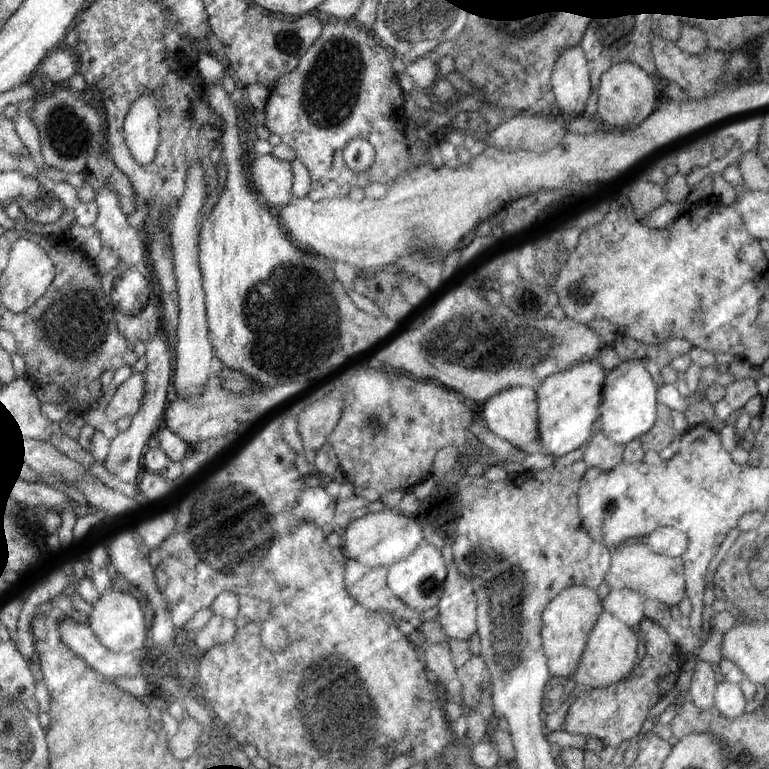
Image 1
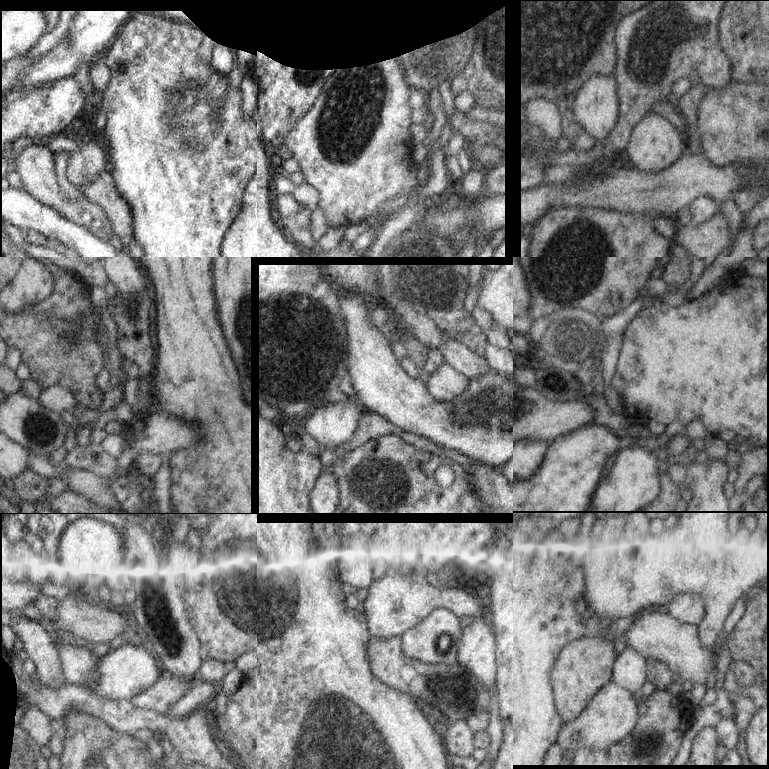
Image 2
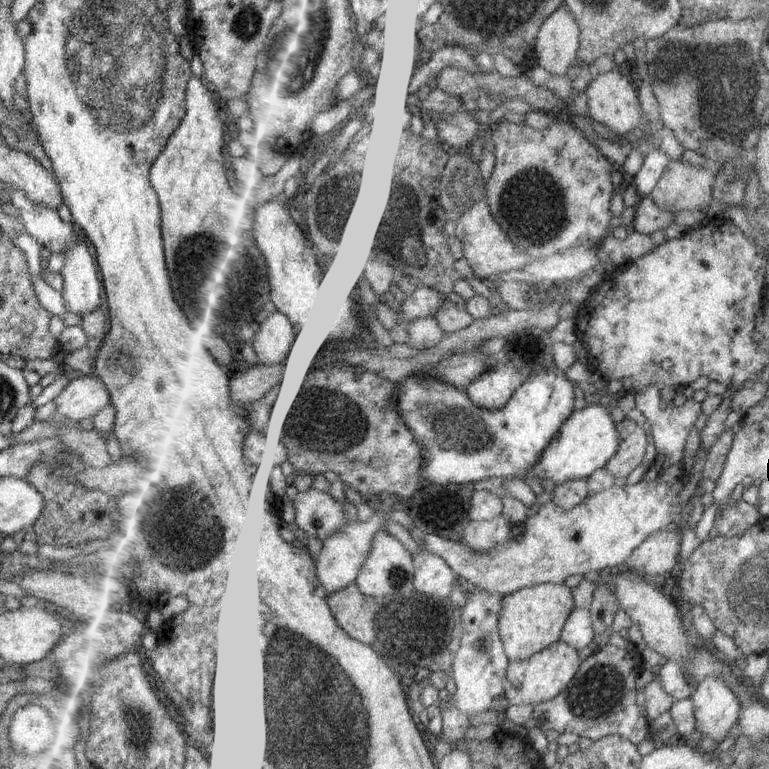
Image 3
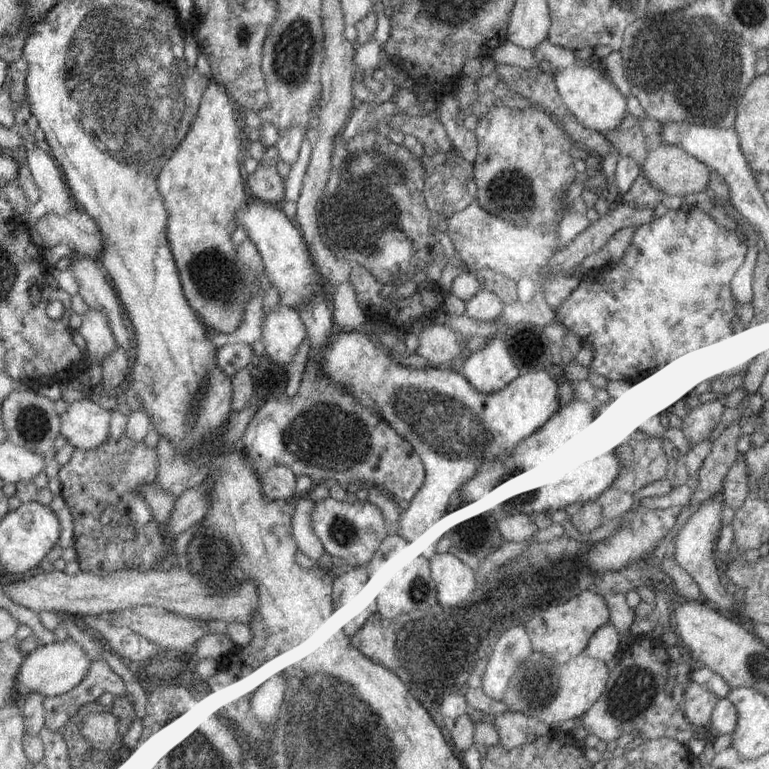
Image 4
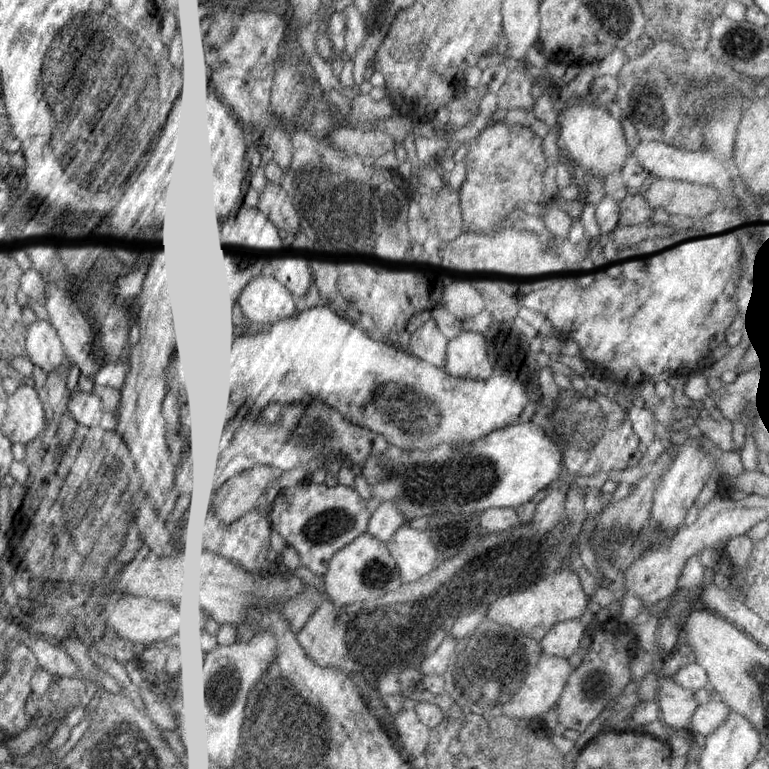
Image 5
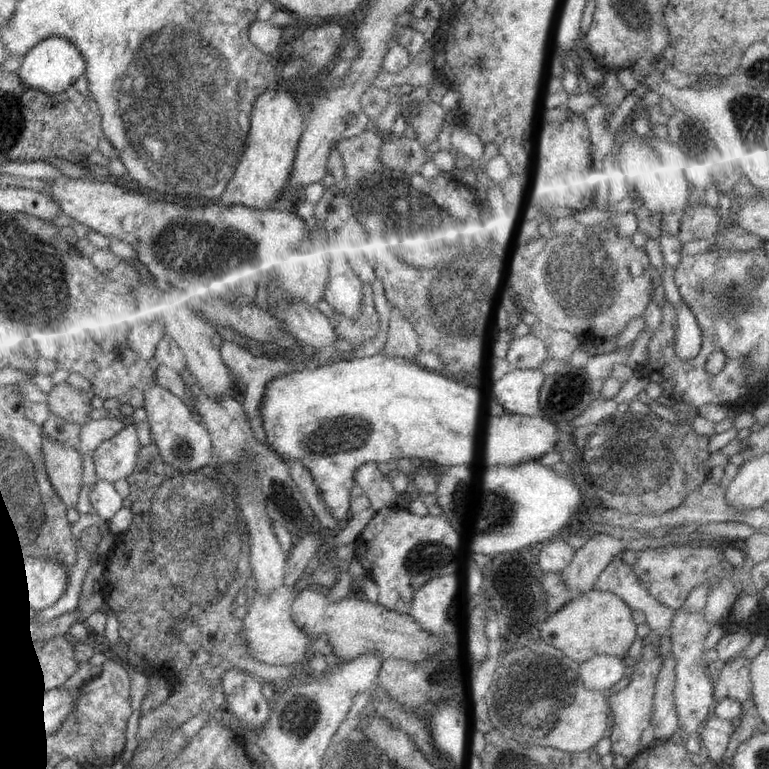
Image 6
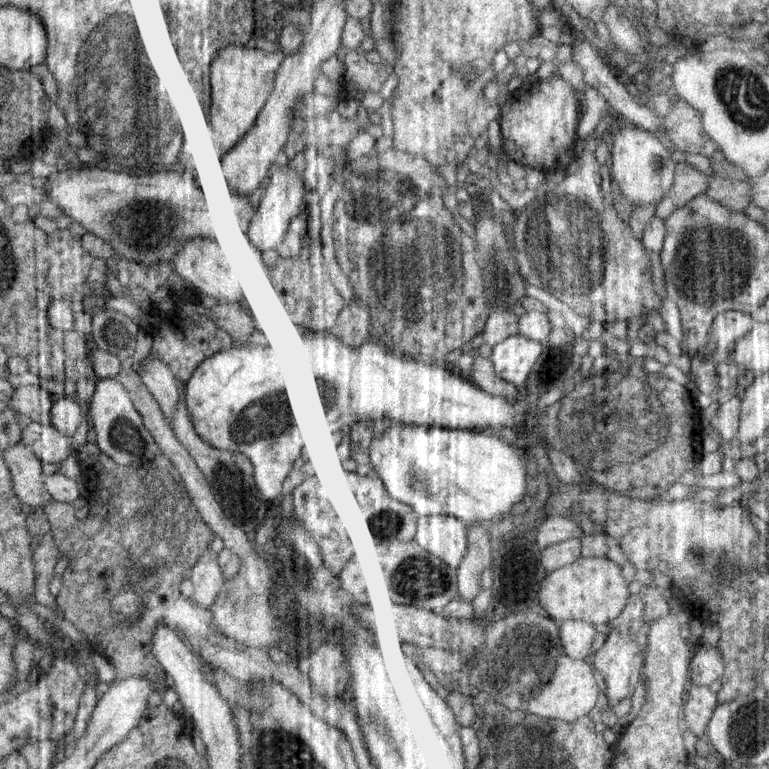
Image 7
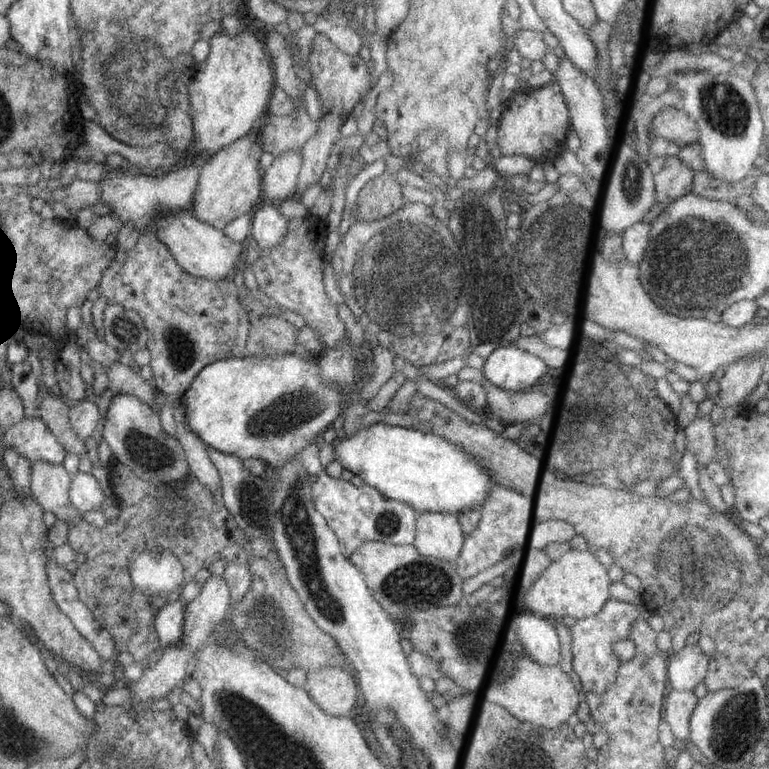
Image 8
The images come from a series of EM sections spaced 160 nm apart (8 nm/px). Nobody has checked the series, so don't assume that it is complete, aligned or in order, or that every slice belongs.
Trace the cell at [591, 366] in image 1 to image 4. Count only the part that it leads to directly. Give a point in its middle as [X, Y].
[453, 428]

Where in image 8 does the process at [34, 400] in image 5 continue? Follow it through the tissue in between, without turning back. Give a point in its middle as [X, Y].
[32, 439]

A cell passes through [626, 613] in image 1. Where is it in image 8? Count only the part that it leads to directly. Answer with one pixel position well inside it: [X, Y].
[537, 636]

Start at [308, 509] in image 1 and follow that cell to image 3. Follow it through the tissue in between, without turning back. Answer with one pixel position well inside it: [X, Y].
[317, 514]

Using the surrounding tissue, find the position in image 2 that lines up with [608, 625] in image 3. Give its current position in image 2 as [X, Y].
[651, 674]

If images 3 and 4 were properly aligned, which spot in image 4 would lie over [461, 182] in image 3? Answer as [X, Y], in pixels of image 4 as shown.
[445, 178]

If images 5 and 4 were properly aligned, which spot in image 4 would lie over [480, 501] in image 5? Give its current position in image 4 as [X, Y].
[508, 515]

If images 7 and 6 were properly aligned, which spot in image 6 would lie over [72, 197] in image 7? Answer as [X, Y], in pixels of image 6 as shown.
[118, 218]

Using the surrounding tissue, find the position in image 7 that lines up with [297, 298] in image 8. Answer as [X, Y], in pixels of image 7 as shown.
[301, 291]

